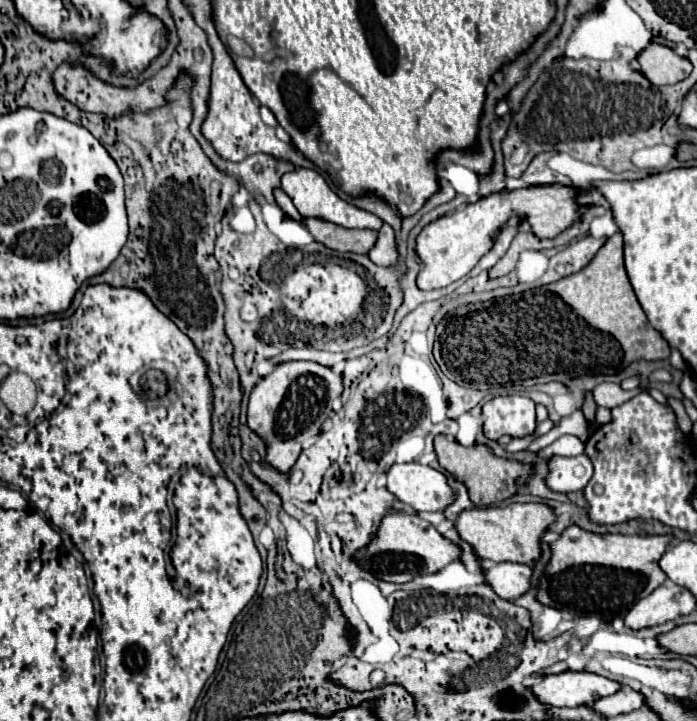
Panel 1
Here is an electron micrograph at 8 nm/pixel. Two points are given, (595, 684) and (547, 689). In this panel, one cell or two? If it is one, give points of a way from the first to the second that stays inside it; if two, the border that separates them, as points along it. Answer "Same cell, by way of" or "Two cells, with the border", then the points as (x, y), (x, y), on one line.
Same cell, by way of (571, 695)

